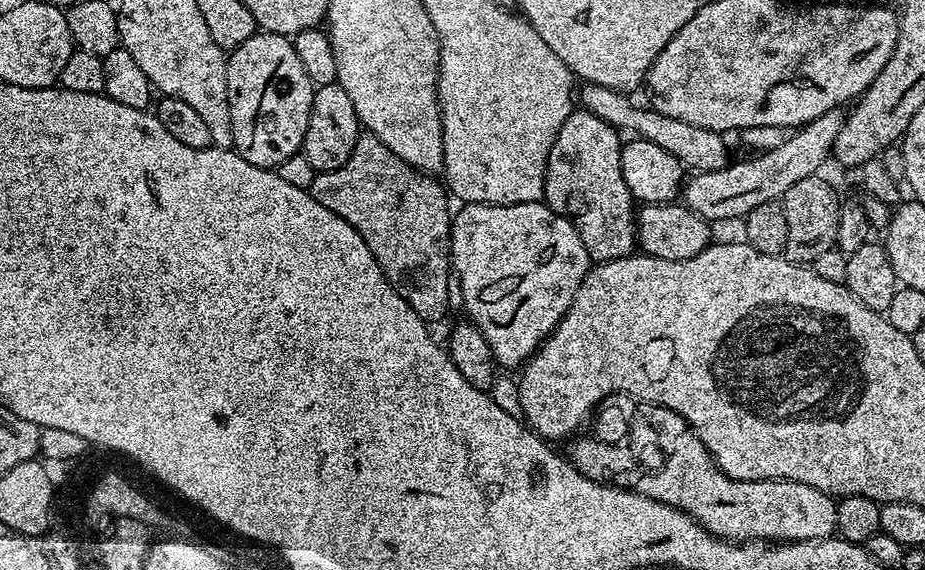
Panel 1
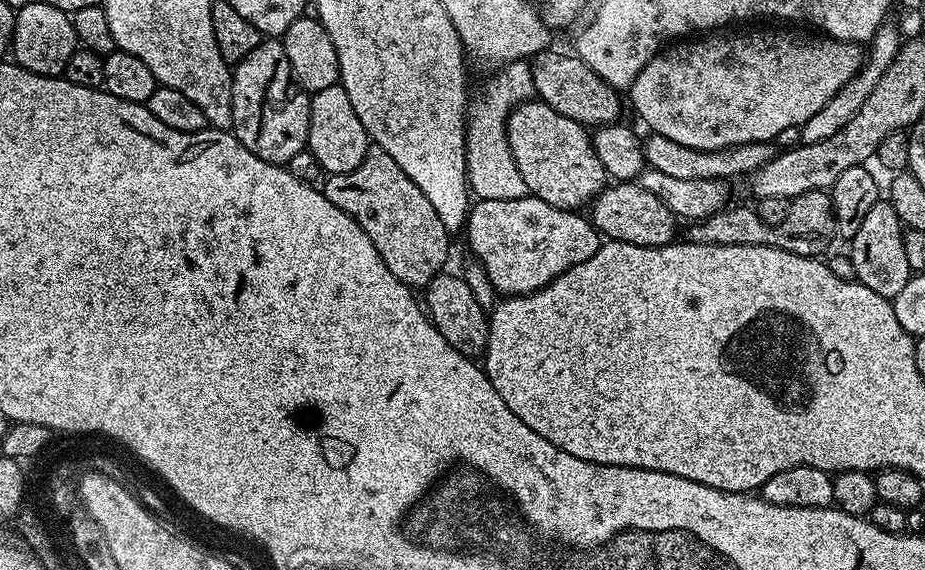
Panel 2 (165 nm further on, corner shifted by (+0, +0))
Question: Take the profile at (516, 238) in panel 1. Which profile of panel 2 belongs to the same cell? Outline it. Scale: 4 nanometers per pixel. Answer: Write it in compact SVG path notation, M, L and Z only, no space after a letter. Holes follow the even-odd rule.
M534 195L513 200L476 200L468 209L466 237L488 280L505 297L528 296L566 270L594 258L602 237L587 215L550 206Z

